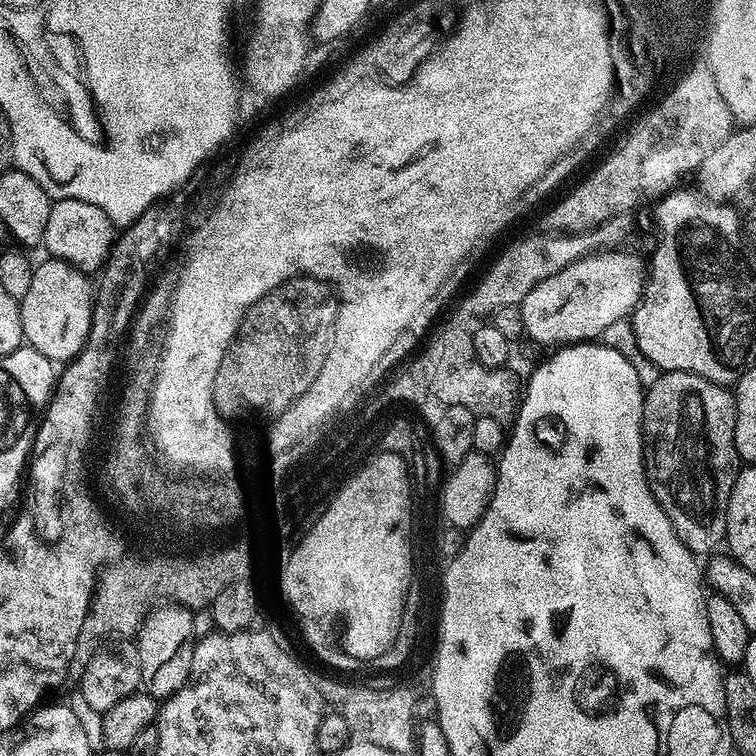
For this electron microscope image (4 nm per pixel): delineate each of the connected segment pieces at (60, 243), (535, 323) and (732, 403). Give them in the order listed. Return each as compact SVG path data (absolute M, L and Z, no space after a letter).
M66 198L55 201L52 205L50 218L46 222L43 247L48 248L49 257L66 260L85 274L96 274L107 262L117 235L117 225L112 223L112 219L106 213L98 210L96 204Z
M599 251L538 282L518 305L527 339L551 346L582 344L603 337L606 326L628 320L644 295L646 264L626 251Z
M661 372L646 388L646 471L648 485L662 510L670 518L678 538L693 554L712 554L726 540L726 510L742 467L734 446L736 397L725 385L702 378L693 372Z

